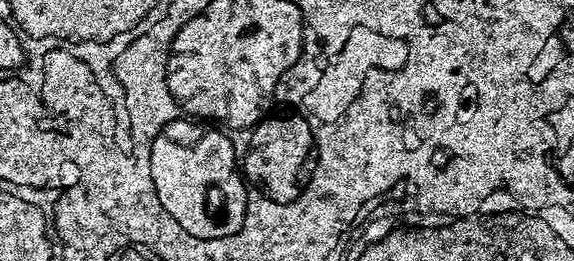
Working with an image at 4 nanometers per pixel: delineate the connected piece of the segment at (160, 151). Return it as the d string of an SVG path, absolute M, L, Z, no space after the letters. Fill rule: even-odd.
M169 116L159 125L155 143L149 148L149 164L155 172L157 196L171 198L171 202L175 202L175 194L171 194L171 190L175 190L175 186L183 186L183 194L187 194L187 206L207 206L207 218L215 218L215 186L231 186L231 227L239 230L243 221L237 215L245 201L245 178L242 173L237 172L237 162L235 166L235 146L227 142L228 127L222 124L197 124L196 119L190 116L175 117Z

